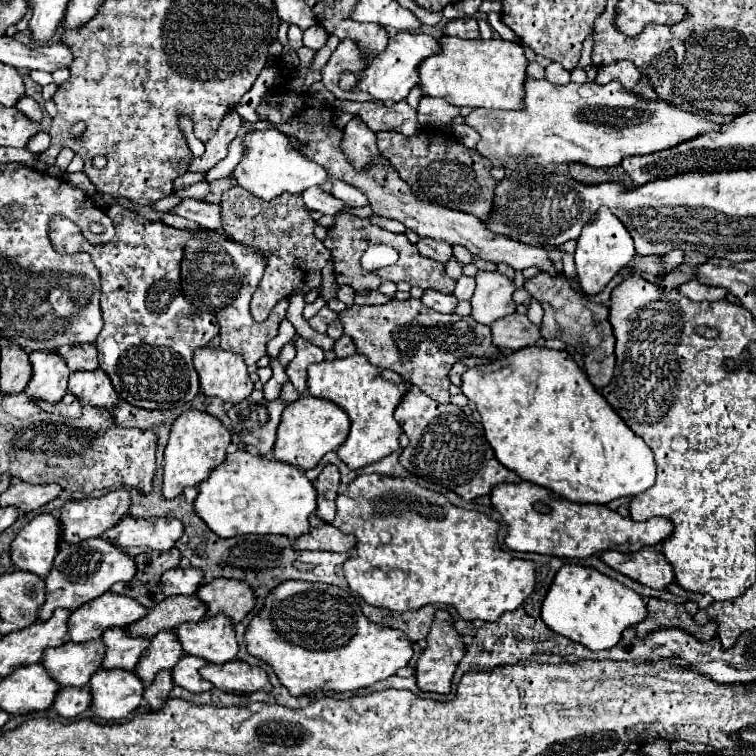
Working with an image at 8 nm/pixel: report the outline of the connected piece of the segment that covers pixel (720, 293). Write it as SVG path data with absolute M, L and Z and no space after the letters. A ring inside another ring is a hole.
M690 280L682 286L678 286L678 292L694 302L712 302L712 300L724 300L726 296L726 290L724 288L716 288L716 286L706 286L702 282L696 282L696 280Z

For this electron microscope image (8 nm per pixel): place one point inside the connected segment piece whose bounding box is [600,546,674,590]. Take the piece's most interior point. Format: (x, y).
(648, 566)

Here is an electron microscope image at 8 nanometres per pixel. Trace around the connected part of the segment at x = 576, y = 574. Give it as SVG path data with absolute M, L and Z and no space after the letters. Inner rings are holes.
M564 564L556 576L554 582L542 602L542 620L546 622L546 626L550 630L554 630L556 634L562 634L590 650L606 650L612 648L614 644L618 644L620 634L632 626L642 622L646 616L646 604L644 600L628 586L624 586L622 582L598 572L596 568L588 568L588 566L578 566L578 564Z

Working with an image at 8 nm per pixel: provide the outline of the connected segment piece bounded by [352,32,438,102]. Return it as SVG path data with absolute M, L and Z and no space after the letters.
M398 32L396 36L390 38L386 50L380 52L378 56L374 56L372 62L362 70L362 78L358 80L358 84L352 90L368 92L378 102L386 102L386 100L400 102L418 84L418 74L416 74L418 62L422 62L430 54L436 54L436 50L438 50L438 40L430 38L428 34L422 34L422 32Z

